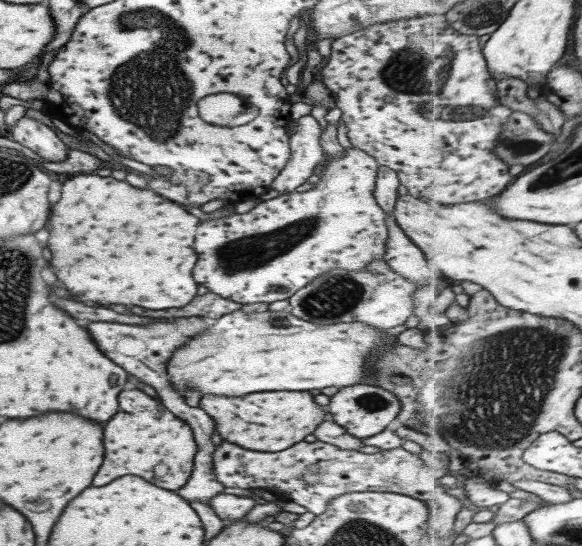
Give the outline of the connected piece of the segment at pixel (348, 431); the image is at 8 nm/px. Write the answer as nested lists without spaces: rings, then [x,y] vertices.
[[[369,382],[369,384],[355,384],[340,388],[330,396],[325,409],[328,418],[337,426],[342,426],[346,437],[354,436],[363,439],[381,432],[393,418],[396,418],[397,413],[400,411],[400,402],[391,391]]]

